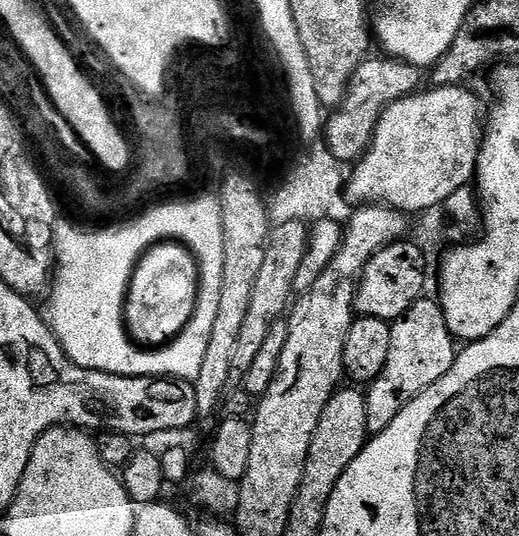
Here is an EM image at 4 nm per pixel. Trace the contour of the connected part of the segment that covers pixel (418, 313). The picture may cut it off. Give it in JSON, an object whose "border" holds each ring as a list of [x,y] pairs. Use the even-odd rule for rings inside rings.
{"border":[[[421,298],[392,324],[390,358],[384,372],[367,389],[368,430],[375,434],[386,430],[396,415],[418,394],[438,382],[454,366],[458,344],[447,326],[444,309],[435,299]],[[457,347],[457,348],[456,348]]]}

